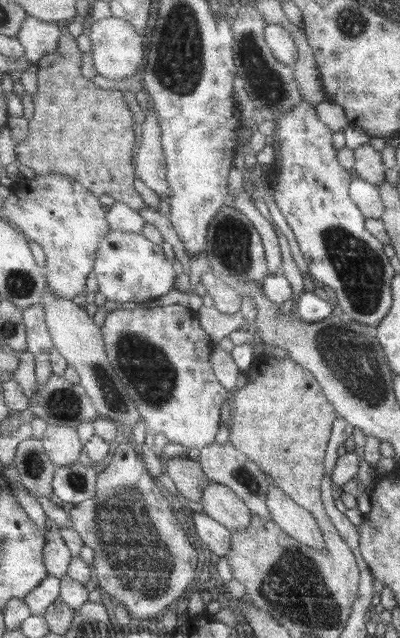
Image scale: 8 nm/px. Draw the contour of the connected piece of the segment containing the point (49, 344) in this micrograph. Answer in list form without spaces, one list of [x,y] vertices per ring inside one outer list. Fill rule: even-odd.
[[[42,302],[23,310],[23,324],[26,324],[28,334],[28,350],[34,355],[51,353],[56,349],[45,322],[45,305]]]

